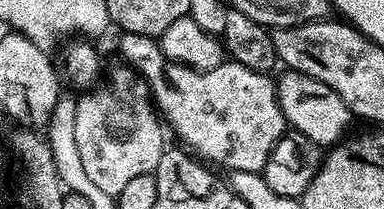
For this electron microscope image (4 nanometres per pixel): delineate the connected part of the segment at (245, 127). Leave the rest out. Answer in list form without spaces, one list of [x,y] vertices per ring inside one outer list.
[[[123,33],[120,38],[119,49],[127,60],[124,62],[133,67],[135,72],[147,82],[150,96],[158,112],[165,118],[168,126],[171,124],[175,128],[175,133],[184,141],[182,142],[184,146],[192,145],[187,147],[194,150],[204,162],[212,166],[224,165],[227,171],[263,172],[265,163],[269,159],[269,151],[283,138],[288,128],[277,99],[275,81],[268,74],[249,71],[249,67],[241,67],[241,63],[230,59],[207,71],[191,69],[187,65],[178,65],[177,62],[170,61],[161,52],[158,40],[154,37]]]

